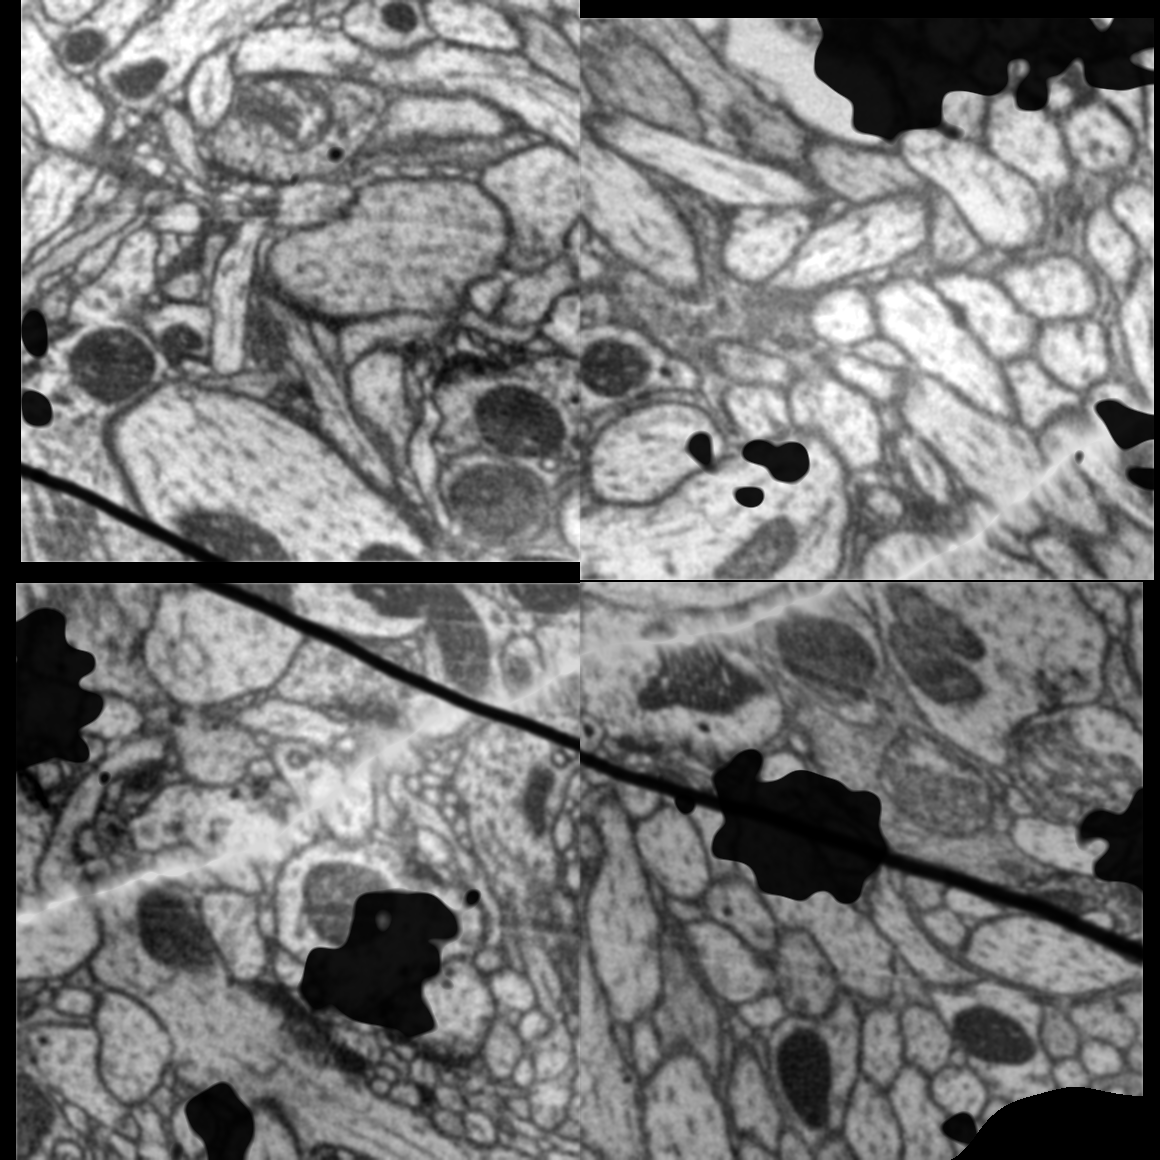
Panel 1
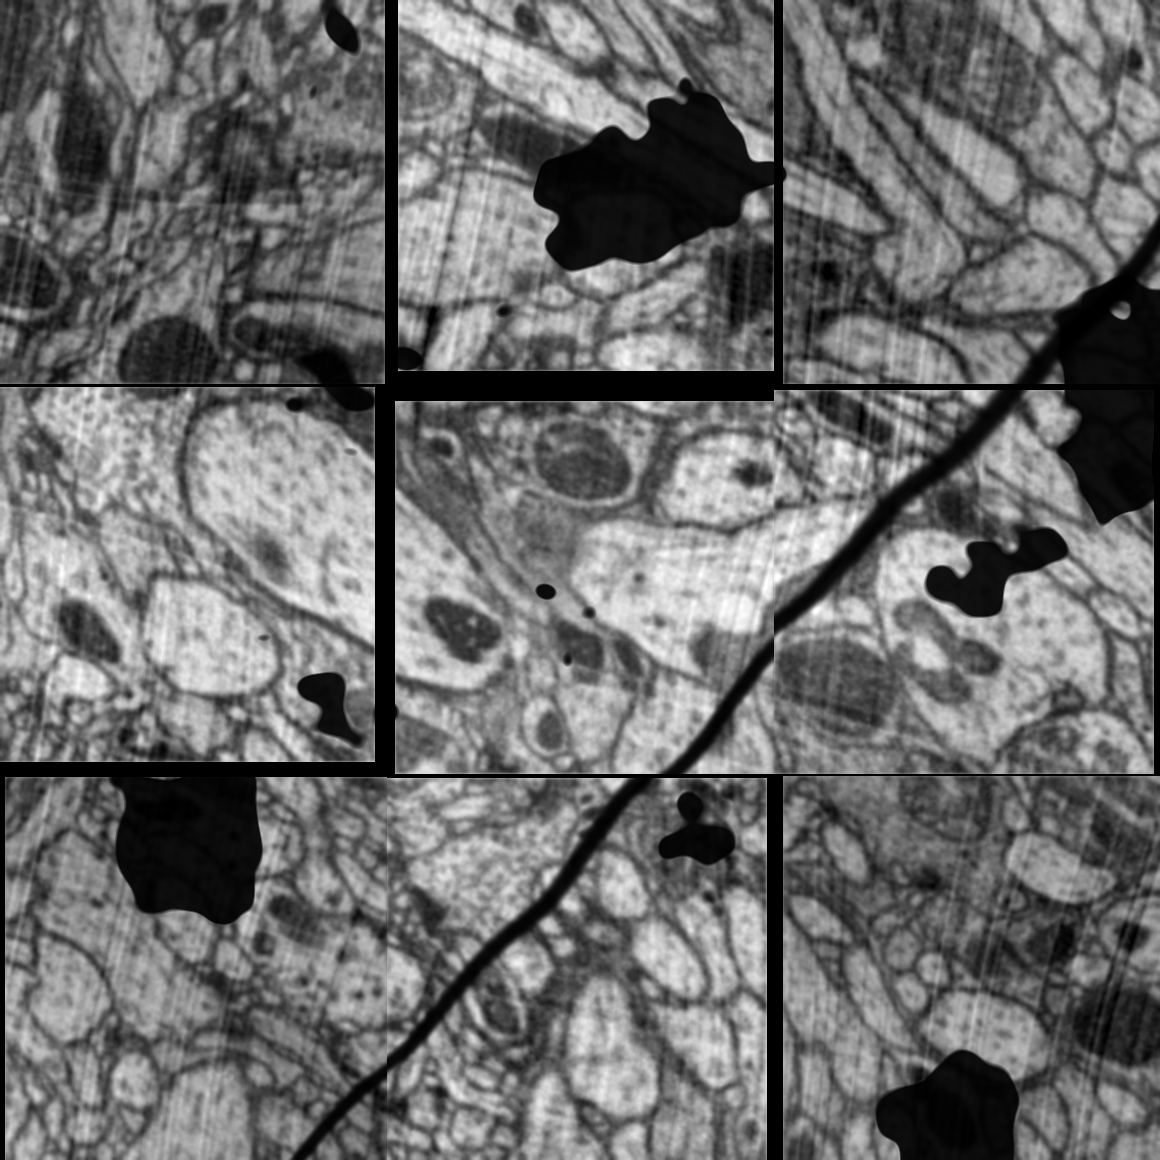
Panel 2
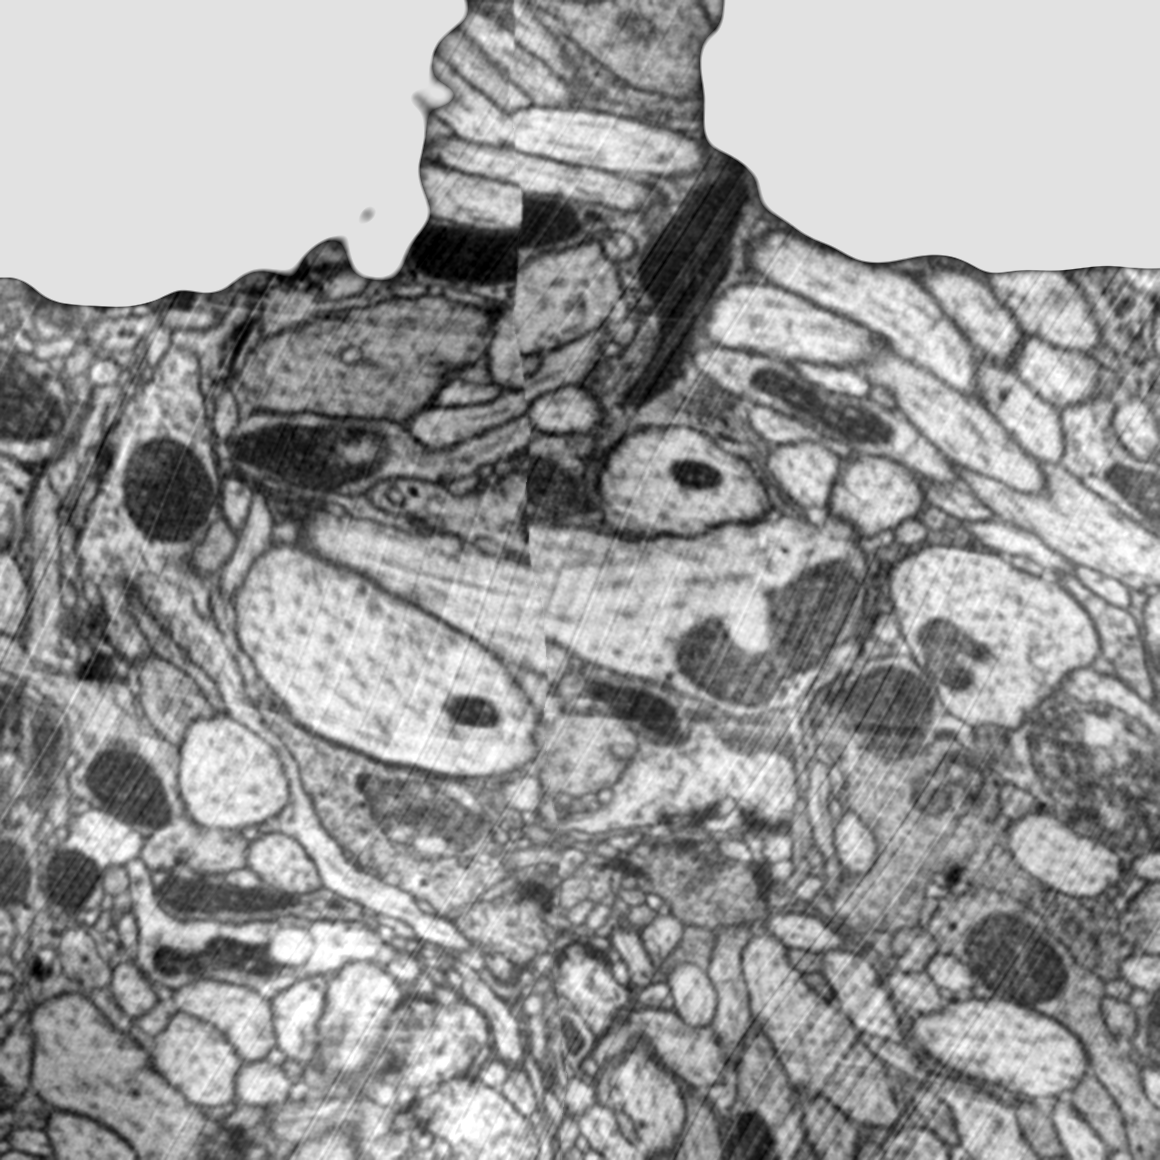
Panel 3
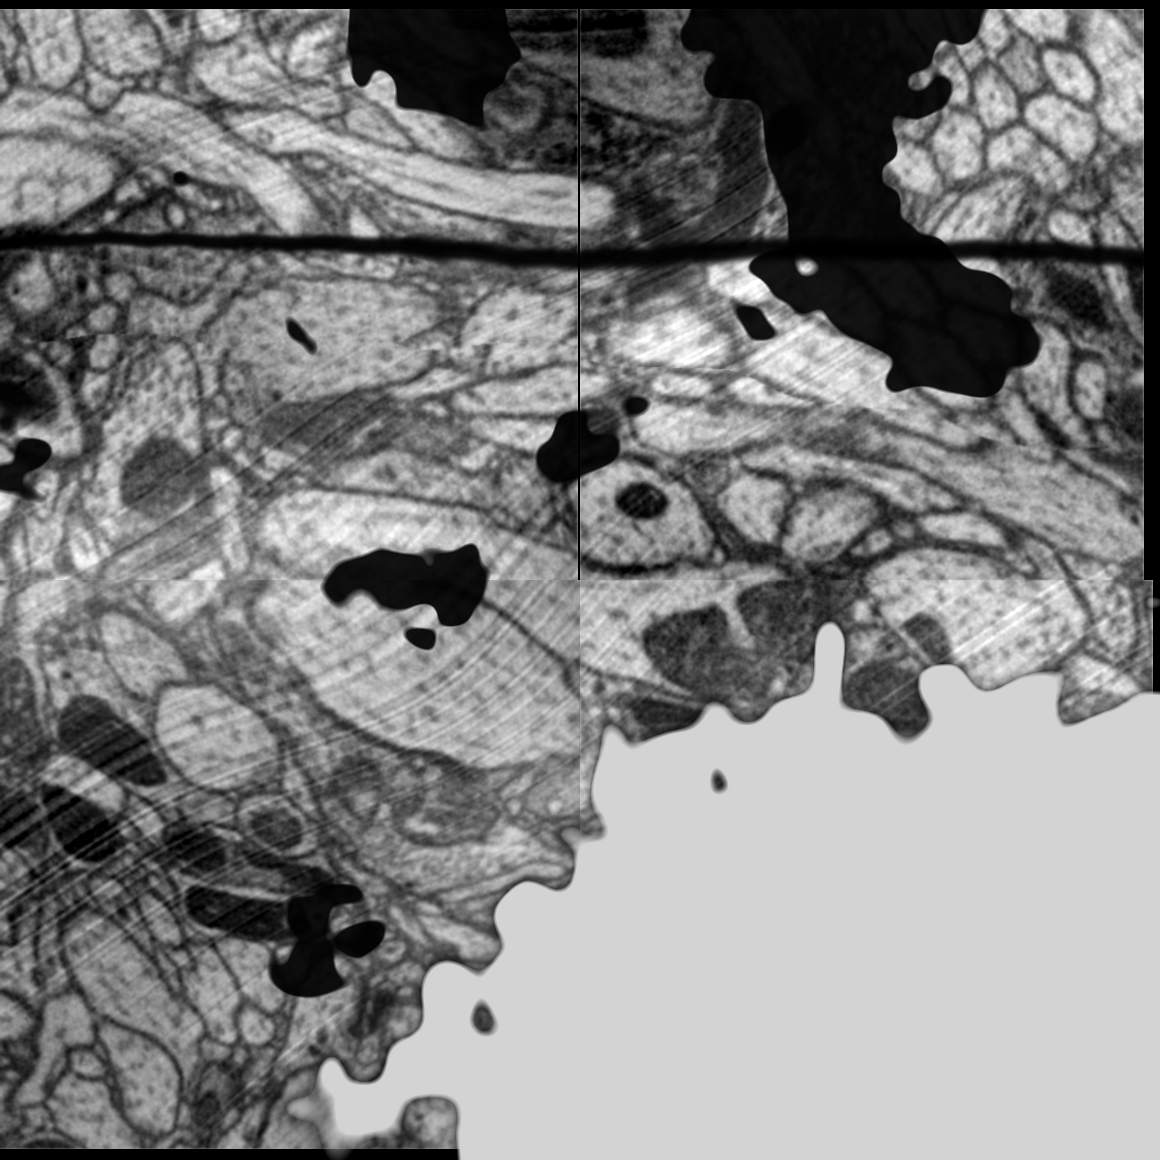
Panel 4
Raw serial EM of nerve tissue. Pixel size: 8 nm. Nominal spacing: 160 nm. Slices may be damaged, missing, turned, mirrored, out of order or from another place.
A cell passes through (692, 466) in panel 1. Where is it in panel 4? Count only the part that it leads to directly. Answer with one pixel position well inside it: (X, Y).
(628, 512)

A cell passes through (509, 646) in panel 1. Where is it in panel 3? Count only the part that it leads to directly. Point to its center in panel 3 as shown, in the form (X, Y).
(524, 794)

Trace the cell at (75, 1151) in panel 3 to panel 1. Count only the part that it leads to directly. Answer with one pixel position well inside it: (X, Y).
(137, 1050)

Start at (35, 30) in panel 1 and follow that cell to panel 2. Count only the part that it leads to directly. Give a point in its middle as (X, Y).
(129, 7)

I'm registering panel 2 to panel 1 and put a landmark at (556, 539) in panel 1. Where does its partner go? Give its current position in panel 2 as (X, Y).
(596, 600)

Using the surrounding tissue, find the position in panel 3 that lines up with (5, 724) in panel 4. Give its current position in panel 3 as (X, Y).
(30, 766)

